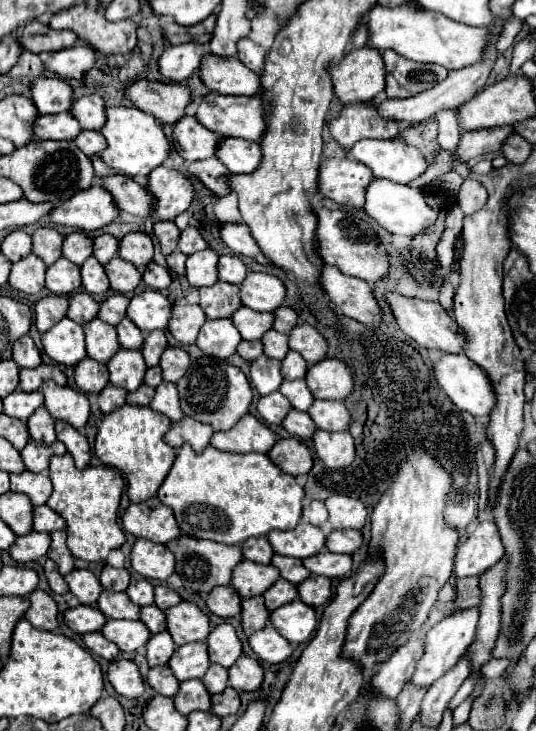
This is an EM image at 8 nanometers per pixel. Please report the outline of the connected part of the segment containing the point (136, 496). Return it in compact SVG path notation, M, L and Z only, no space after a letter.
M123 405L105 415L95 439L95 455L101 459L103 465L113 467L125 475L127 495L131 503L143 503L155 497L159 485L167 477L175 461L175 449L163 441L163 435L169 429L171 419L163 413L153 411L151 407Z

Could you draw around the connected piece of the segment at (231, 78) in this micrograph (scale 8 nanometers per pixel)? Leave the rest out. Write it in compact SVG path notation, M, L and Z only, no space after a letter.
M205 53L201 65L197 69L203 85L209 91L223 93L223 95L259 95L259 75L243 67L237 57L217 57Z

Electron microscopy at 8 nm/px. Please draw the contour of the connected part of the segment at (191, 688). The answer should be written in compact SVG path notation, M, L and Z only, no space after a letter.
M201 679L183 681L179 693L173 697L175 707L179 713L189 715L193 711L209 711L211 709L211 695Z

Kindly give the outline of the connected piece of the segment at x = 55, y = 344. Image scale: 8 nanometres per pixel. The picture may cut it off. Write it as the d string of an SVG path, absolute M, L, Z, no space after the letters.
M67 317L43 333L43 347L45 353L61 365L77 365L87 357L83 327Z

